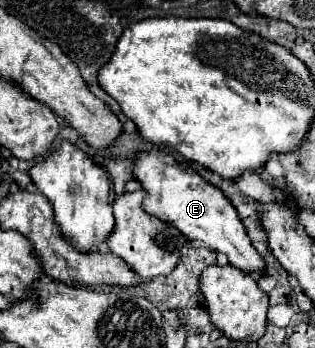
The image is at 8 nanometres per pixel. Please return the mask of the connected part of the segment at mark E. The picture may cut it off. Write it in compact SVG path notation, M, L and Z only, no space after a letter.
M151 149L139 151L137 159L133 161L133 177L147 193L143 199L143 209L149 215L159 217L161 221L177 227L189 241L203 241L209 249L225 253L233 267L245 273L263 273L265 261L251 245L245 227L237 215L237 209L221 193L221 189L205 181L195 169L175 161L171 153Z

